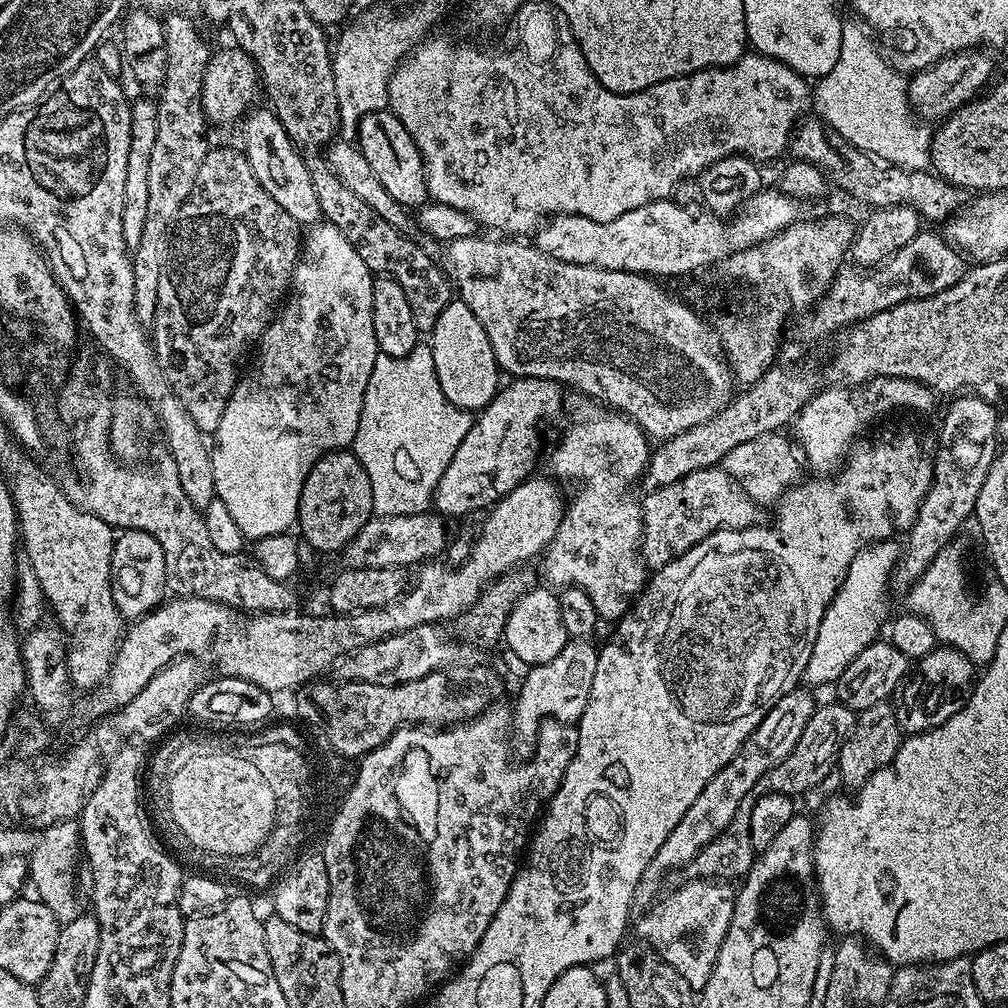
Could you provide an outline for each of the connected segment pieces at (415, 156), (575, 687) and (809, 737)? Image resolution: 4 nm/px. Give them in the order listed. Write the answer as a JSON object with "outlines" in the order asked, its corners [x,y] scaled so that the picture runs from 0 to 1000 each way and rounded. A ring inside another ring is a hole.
{"outlines":[[[[388,109],[363,113],[363,117],[359,117],[355,145],[359,153],[363,153],[363,161],[367,161],[375,181],[379,181],[379,186],[390,194],[391,200],[406,208],[416,207],[426,201],[419,153],[411,137],[407,137],[403,125],[399,125],[399,121]]],[[[567,633],[562,641],[558,641],[558,649],[546,653],[546,657],[527,660],[516,679],[516,691],[510,697],[510,734],[513,739],[531,739],[532,731],[536,728],[536,719],[542,712],[555,712],[560,718],[574,715],[581,704],[581,696],[585,696],[585,681],[589,681],[589,669],[593,665],[595,652],[592,640],[583,633]]],[[[814,697],[811,701],[804,716],[800,716],[800,724],[796,724],[796,732],[792,732],[788,744],[784,744],[784,748],[780,748],[778,755],[768,760],[764,768],[756,768],[756,772],[752,772],[748,784],[744,784],[740,792],[736,792],[736,800],[732,800],[732,808],[728,808],[728,815],[683,856],[681,865],[684,870],[692,873],[730,875],[741,869],[752,848],[744,835],[744,812],[748,798],[757,789],[765,786],[776,786],[781,790],[793,792],[797,786],[812,781],[821,769],[826,769],[829,753],[835,744],[835,736],[839,736],[847,724],[850,707],[844,706],[838,698],[824,697]]]]}

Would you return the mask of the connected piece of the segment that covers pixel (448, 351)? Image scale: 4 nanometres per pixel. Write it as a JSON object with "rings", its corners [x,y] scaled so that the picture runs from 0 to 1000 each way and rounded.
{"rings":[[[449,297],[438,308],[427,330],[427,344],[436,382],[448,402],[460,408],[473,409],[489,397],[496,386],[496,364],[482,327],[459,298]]]}

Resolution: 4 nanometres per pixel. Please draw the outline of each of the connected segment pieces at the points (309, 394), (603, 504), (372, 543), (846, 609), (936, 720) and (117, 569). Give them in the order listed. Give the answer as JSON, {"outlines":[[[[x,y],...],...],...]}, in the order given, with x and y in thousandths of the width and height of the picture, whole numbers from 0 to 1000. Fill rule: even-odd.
{"outlines":[[[[324,220],[309,223],[305,227],[300,238],[298,256],[294,259],[294,267],[290,273],[288,289],[285,291],[284,301],[281,303],[283,306],[279,305],[273,311],[270,320],[258,333],[256,338],[258,350],[255,351],[250,366],[247,369],[245,366],[235,376],[234,386],[228,391],[228,399],[224,399],[224,407],[220,410],[220,419],[216,419],[216,427],[212,431],[212,439],[209,441],[214,495],[219,496],[226,503],[236,526],[240,526],[240,530],[247,537],[253,538],[256,534],[265,534],[267,530],[280,530],[287,527],[295,519],[298,510],[298,495],[300,494],[300,482],[304,478],[304,470],[308,470],[310,463],[324,448],[344,445],[348,441],[351,431],[355,431],[355,415],[359,415],[359,399],[363,391],[363,379],[367,379],[367,367],[371,367],[371,359],[375,352],[371,335],[371,315],[369,314],[370,277],[370,270],[365,267],[363,260],[359,260],[355,248],[351,248],[351,244],[347,244],[347,240],[343,237],[343,232],[339,232],[339,228],[335,228],[330,222]]],[[[587,403],[591,405],[577,405],[571,413],[572,417],[564,423],[560,429],[560,434],[556,437],[556,441],[548,448],[548,453],[545,454],[544,460],[548,463],[547,471],[553,477],[561,478],[560,476],[568,476],[571,479],[571,485],[568,486],[567,492],[565,488],[565,495],[563,497],[560,505],[560,513],[554,522],[554,526],[550,530],[548,536],[544,539],[542,547],[539,549],[538,557],[540,556],[540,571],[545,580],[549,584],[559,585],[562,583],[575,583],[585,593],[585,597],[589,597],[589,605],[592,612],[596,616],[604,615],[610,617],[618,613],[620,609],[627,606],[627,600],[631,598],[632,591],[635,590],[639,580],[643,578],[645,570],[644,564],[639,558],[639,550],[637,547],[637,537],[639,534],[639,505],[636,497],[631,496],[631,492],[627,489],[627,483],[636,479],[640,466],[643,464],[643,457],[645,455],[645,437],[638,425],[629,417],[624,417],[622,413],[616,411],[611,407],[604,407],[599,403]]],[[[422,506],[406,512],[375,512],[370,510],[351,530],[351,534],[339,546],[341,563],[400,563],[416,562],[429,558],[443,540],[446,540],[446,528],[441,513],[429,506]]],[[[885,534],[870,536],[856,544],[843,560],[835,581],[827,589],[815,613],[815,621],[812,621],[812,633],[808,637],[808,645],[804,645],[804,657],[800,657],[798,666],[799,680],[828,680],[839,661],[843,661],[843,657],[847,657],[847,653],[851,653],[851,649],[855,649],[855,645],[859,645],[859,641],[866,639],[874,630],[882,614],[881,587],[883,588],[885,565],[893,559],[895,547],[894,541],[889,541],[889,538]]],[[[930,641],[923,649],[919,649],[919,653],[908,656],[907,666],[887,698],[894,727],[922,726],[935,720],[938,712],[946,712],[946,708],[950,708],[950,704],[954,704],[962,692],[969,671],[964,656],[958,654],[949,643]]],[[[123,526],[115,532],[111,547],[111,588],[124,613],[146,611],[159,602],[165,591],[165,554],[161,542],[157,542],[157,534],[141,526]]]]}

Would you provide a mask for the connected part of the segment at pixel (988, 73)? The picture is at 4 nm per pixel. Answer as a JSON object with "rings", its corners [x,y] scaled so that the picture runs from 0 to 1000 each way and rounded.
{"rings":[[[961,50],[959,52],[945,52],[942,56],[937,56],[928,60],[919,67],[912,68],[909,76],[904,76],[901,84],[901,101],[905,110],[912,118],[918,121],[936,121],[955,107],[963,103],[981,86],[985,78],[984,70],[988,67],[988,60],[980,50]]]}

